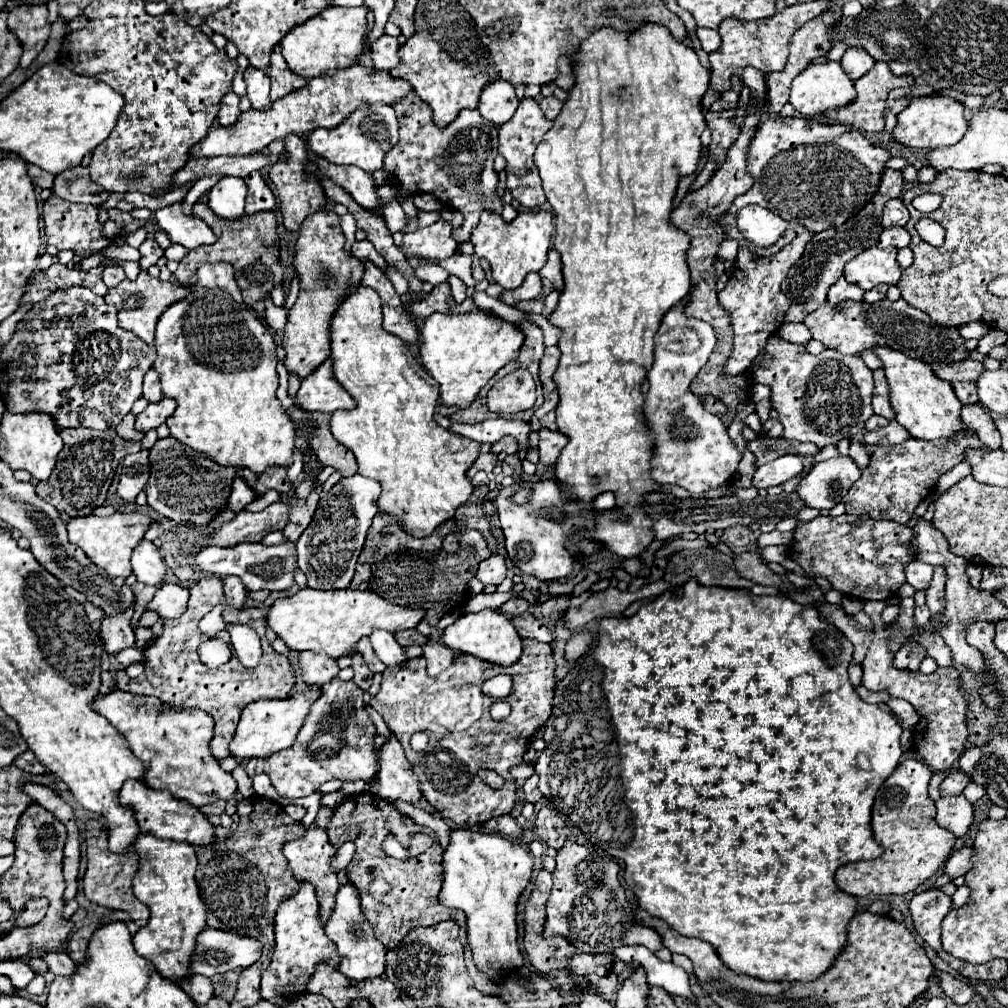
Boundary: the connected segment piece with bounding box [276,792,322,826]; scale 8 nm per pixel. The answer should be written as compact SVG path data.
M314 792L314 794L306 796L306 798L289 799L278 797L276 802L282 807L289 804L304 806L304 808L306 808L306 816L302 818L302 824L304 824L304 826L310 826L310 824L316 820L316 814L318 814L318 810L320 810L320 798L322 798L322 794Z

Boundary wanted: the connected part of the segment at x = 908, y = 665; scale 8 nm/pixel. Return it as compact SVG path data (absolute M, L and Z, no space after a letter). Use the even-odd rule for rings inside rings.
M910 642L910 644L902 646L898 650L898 654L894 656L894 668L898 668L898 670L918 670L920 662L924 658L926 658L926 650L920 644Z

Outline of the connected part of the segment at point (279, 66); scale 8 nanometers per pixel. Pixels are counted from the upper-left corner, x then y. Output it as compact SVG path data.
M280 44L274 46L272 62L270 62L270 68L268 68L268 76L270 76L270 80L272 80L272 92L270 92L270 100L272 100L272 102L276 102L276 100L280 100L282 96L286 96L288 92L294 92L294 90L298 90L298 88L302 88L302 86L308 84L306 78L296 76L296 74L288 68L288 64L286 64L282 52L280 52Z

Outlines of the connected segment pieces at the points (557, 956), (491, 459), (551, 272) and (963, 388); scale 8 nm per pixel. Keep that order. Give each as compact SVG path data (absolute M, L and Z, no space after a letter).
M540 870L538 878L536 878L536 886L534 886L534 892L530 894L530 900L526 904L526 926L524 926L524 950L528 954L528 960L530 964L536 968L536 972L544 974L546 978L557 981L557 987L563 990L570 990L574 988L573 981L569 976L562 976L562 974L570 974L570 970L578 975L588 975L598 972L600 976L604 974L610 974L612 966L614 966L614 956L612 954L605 954L595 956L583 952L578 952L566 938L562 936L552 936L552 938L544 938L542 932L544 932L544 924L546 924L546 902L548 902L548 896L550 896L550 890L552 890L552 874L548 870Z
M480 454L478 456L478 460L474 462L474 466L468 470L468 478L472 480L474 478L474 474L478 472L478 470L484 470L484 472L492 472L494 470L494 466L496 466L496 454Z
M554 248L550 250L548 262L546 262L546 266L540 270L540 276L542 276L544 280L550 280L550 284L552 284L554 290L560 290L560 288L564 286L564 278L562 278L562 262L560 262L558 250L554 250Z
M954 382L952 388L954 388L954 392L962 404L976 404L978 402L974 382Z

